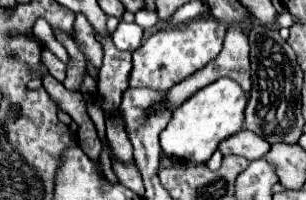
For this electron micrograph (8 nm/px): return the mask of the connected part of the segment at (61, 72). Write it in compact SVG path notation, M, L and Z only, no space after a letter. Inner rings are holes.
M43 49L41 61L48 69L50 75L54 76L58 81L63 82L66 78L66 64L60 61L51 51Z

